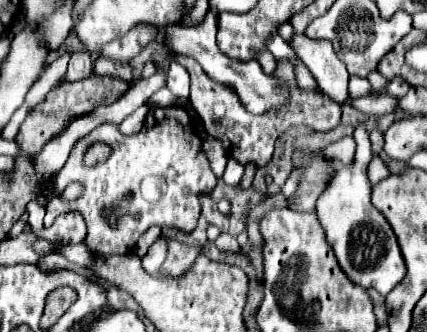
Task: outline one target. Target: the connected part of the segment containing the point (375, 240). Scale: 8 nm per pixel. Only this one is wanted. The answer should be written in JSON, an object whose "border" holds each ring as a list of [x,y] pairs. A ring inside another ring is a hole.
{"border":[[[363,125],[355,127],[353,139],[357,143],[355,161],[341,167],[325,193],[317,201],[317,217],[327,233],[327,241],[335,251],[341,269],[361,287],[373,287],[383,297],[393,291],[405,277],[405,261],[397,245],[397,237],[387,219],[371,205],[371,183],[367,181],[367,163],[373,157],[369,133]]]}

